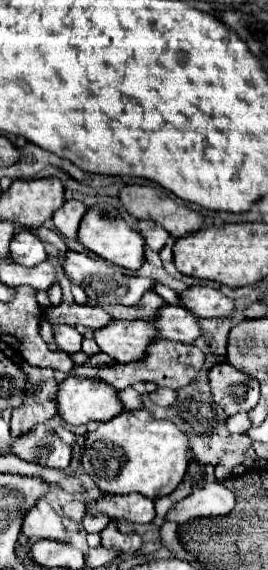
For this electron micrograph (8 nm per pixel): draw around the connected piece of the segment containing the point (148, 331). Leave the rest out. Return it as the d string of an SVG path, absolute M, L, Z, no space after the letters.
M113 321L107 327L97 329L93 337L99 349L117 363L133 363L141 361L147 355L147 347L155 341L155 331L157 331L155 325L149 321Z

